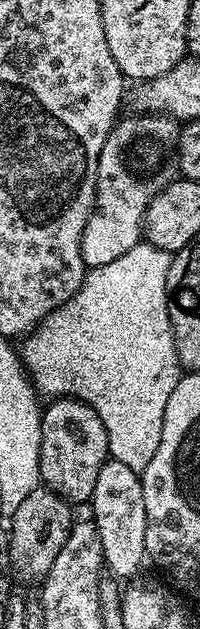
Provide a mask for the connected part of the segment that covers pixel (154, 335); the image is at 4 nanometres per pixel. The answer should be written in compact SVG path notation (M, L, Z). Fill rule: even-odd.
M142 242L115 258L115 262L88 269L78 292L28 333L20 341L21 348L19 344L19 360L34 389L42 397L82 400L91 406L107 430L110 457L139 474L155 458L155 450L159 450L163 413L171 390L175 390L183 375L169 317L167 278L173 258L174 253Z

